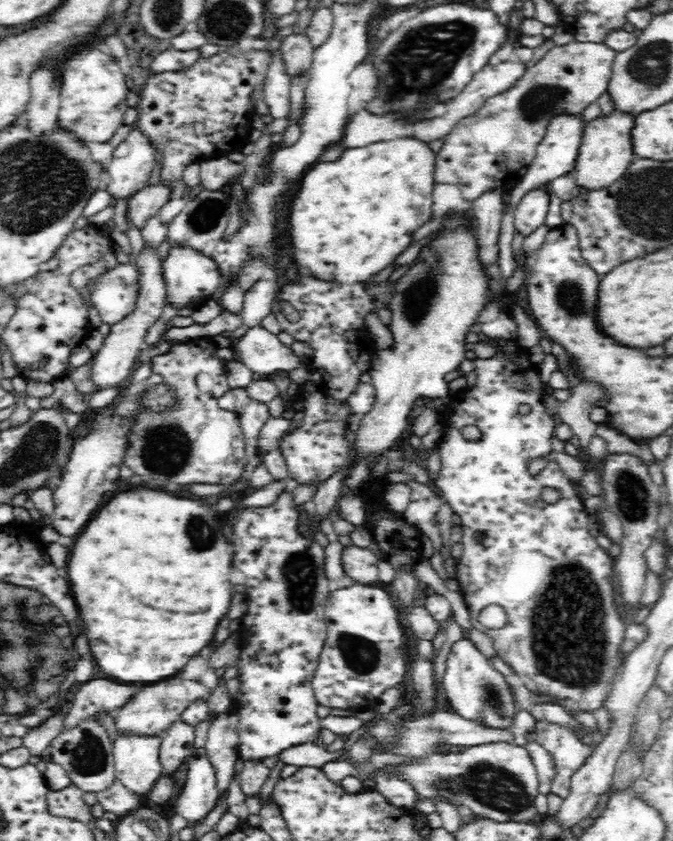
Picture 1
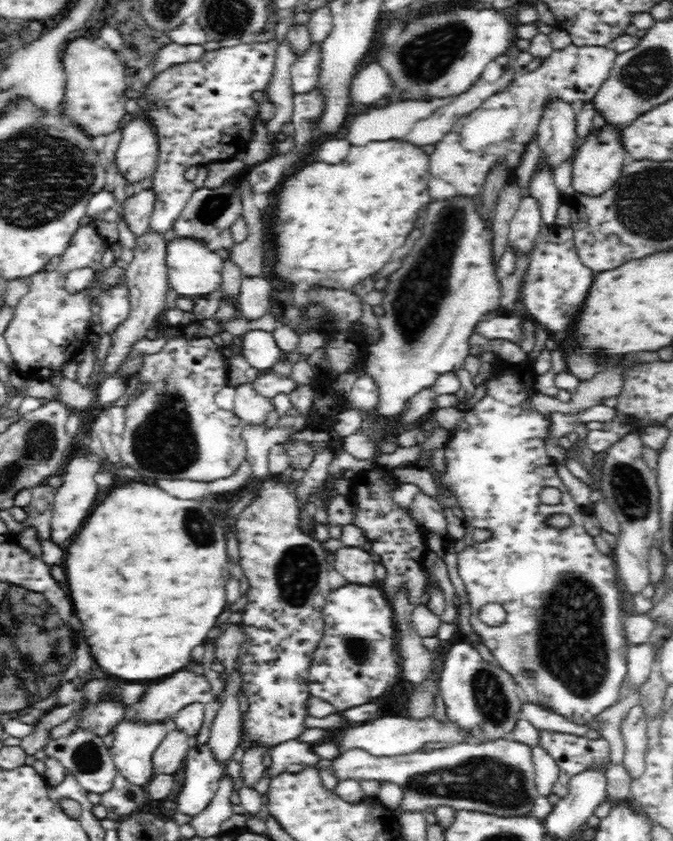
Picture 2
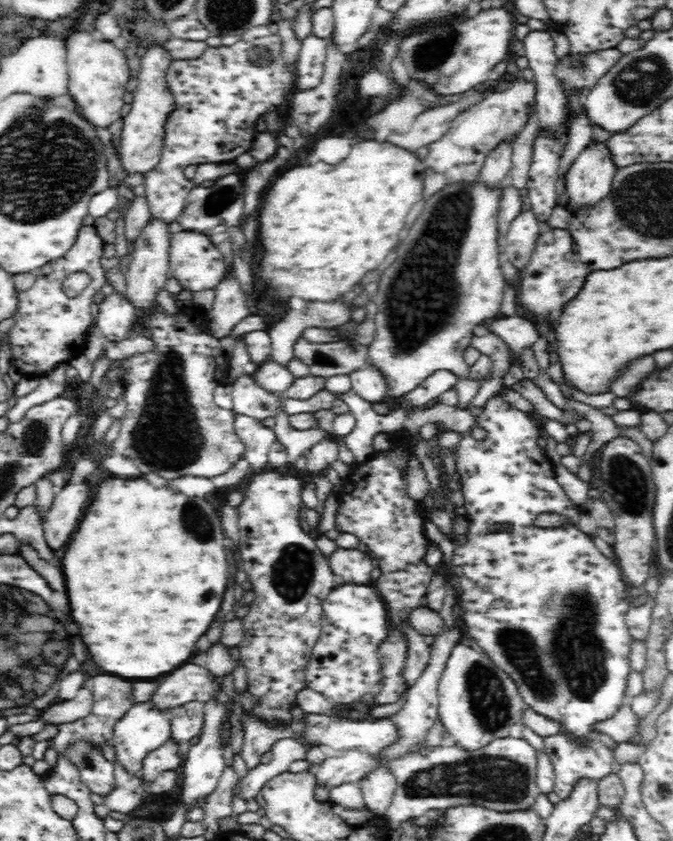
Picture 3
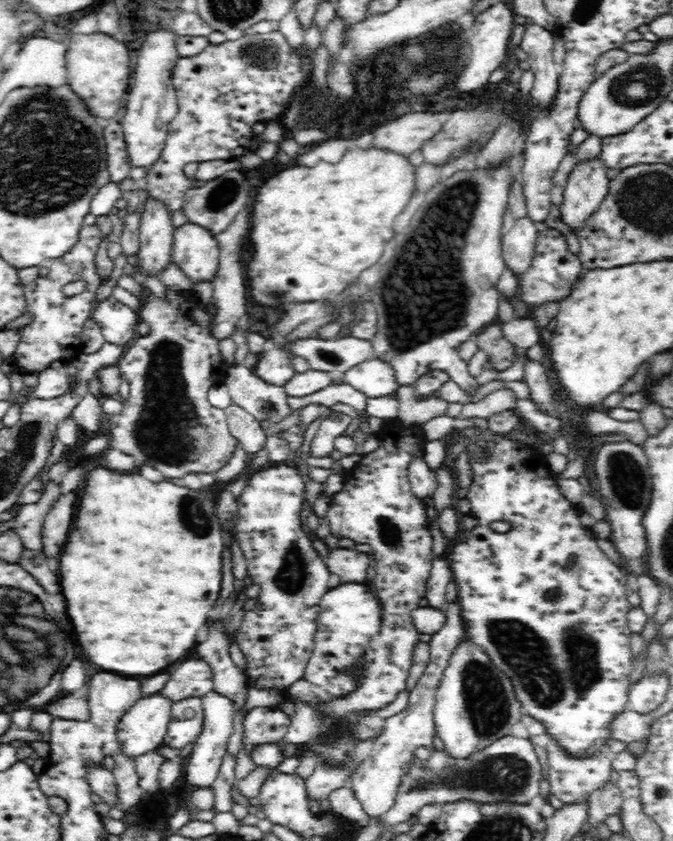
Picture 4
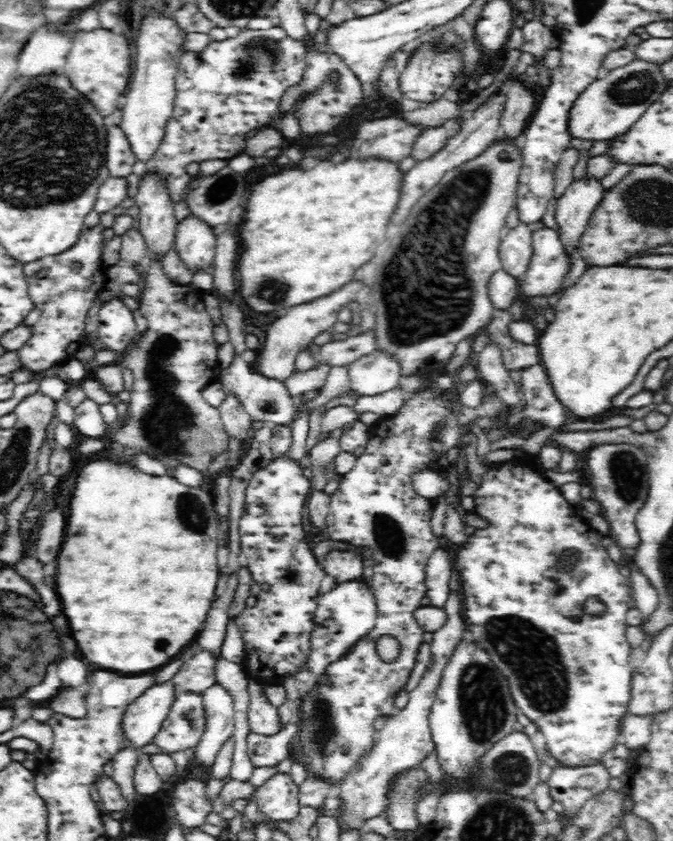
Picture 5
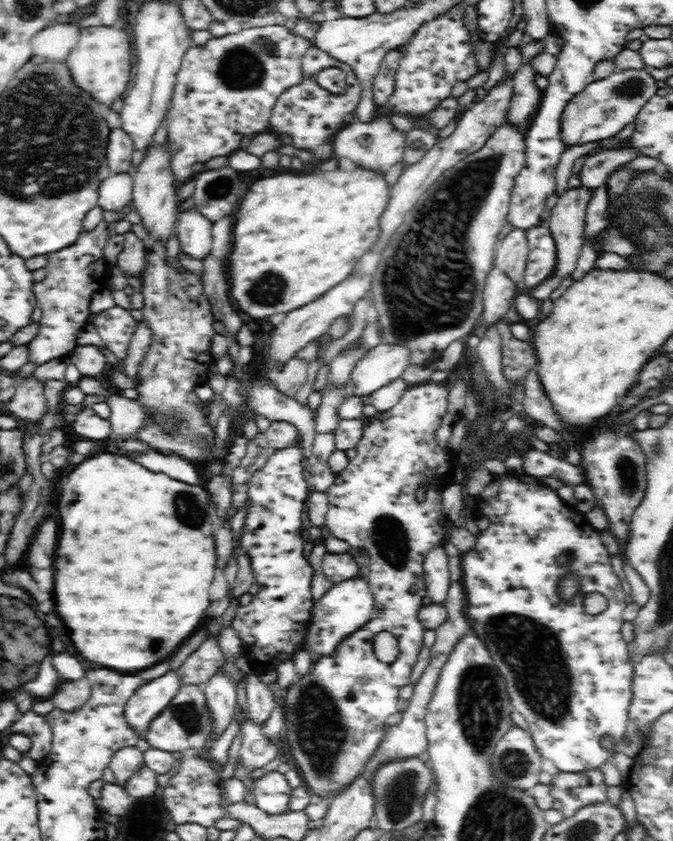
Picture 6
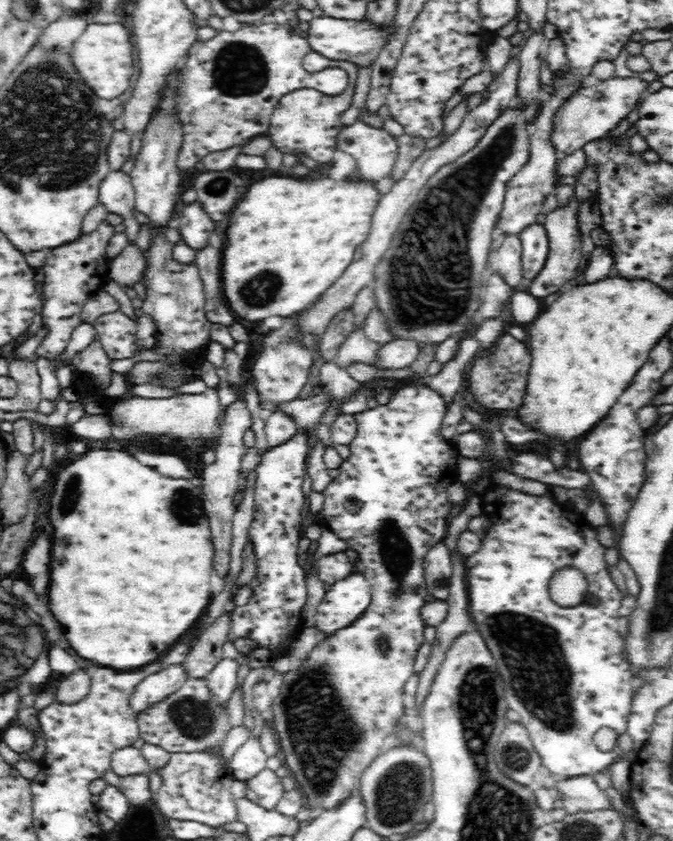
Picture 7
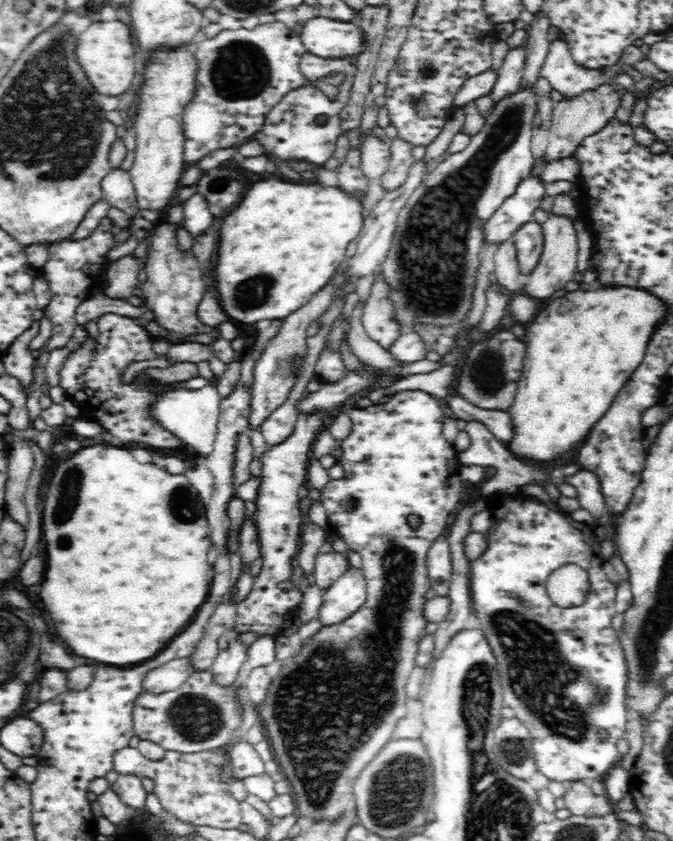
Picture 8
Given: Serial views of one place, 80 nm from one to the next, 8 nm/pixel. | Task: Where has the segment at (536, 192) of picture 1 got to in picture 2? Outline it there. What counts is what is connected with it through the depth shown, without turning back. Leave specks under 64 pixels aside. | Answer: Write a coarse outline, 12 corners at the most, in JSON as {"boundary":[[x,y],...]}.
{"boundary":[[523,196],[509,224],[512,250],[528,254],[543,224],[542,205]]}

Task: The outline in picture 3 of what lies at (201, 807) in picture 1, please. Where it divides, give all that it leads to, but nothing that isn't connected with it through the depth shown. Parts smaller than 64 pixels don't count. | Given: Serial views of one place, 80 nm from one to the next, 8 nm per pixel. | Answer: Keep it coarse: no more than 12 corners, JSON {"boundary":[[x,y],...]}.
{"boundary":[[225,703],[204,706],[200,740],[184,755],[181,806],[201,808],[227,764]]}

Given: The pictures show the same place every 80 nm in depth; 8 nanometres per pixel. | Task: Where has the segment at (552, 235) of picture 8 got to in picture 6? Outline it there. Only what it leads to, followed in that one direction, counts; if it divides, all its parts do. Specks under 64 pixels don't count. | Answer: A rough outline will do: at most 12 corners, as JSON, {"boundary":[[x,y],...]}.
{"boundary":[[595,189],[559,195],[548,228],[558,247],[554,277],[526,295],[540,303],[576,268]]}

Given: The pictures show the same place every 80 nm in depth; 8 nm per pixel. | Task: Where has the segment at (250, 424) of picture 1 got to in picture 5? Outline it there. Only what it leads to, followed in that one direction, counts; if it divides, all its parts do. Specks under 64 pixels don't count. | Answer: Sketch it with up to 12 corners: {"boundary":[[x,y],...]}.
{"boundary":[[240,356],[223,368],[223,389],[252,420],[294,424],[284,383],[251,372]]}

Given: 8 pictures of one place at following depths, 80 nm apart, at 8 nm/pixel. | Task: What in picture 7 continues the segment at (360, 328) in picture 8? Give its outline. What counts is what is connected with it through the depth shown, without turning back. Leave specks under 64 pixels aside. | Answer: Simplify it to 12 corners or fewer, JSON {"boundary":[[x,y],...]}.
{"boundary":[[354,329],[334,356],[346,370],[371,363],[380,344]]}

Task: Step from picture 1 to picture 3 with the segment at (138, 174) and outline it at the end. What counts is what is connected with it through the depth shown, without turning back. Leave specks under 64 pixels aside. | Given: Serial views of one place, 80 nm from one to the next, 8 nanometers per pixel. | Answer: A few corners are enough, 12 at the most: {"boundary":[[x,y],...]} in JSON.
{"boundary":[[165,45],[142,58],[117,154],[128,174],[154,170],[173,109]]}

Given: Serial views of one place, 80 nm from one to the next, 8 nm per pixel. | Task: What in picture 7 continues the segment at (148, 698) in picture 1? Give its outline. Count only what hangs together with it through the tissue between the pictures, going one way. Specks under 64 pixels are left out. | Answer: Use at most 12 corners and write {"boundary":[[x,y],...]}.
{"boundary":[[230,614],[200,636],[181,662],[189,678],[205,679],[222,662]]}

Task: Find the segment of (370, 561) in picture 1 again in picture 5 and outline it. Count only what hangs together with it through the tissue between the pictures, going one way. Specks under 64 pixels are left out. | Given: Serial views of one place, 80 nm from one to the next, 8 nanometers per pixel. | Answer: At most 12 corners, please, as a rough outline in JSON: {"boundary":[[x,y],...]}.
{"boundary":[[336,550],[322,562],[337,583],[364,580],[362,554]]}

